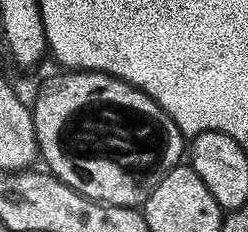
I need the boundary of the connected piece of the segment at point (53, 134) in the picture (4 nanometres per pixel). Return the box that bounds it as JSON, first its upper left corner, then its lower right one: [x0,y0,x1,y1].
[31,70,185,208]

